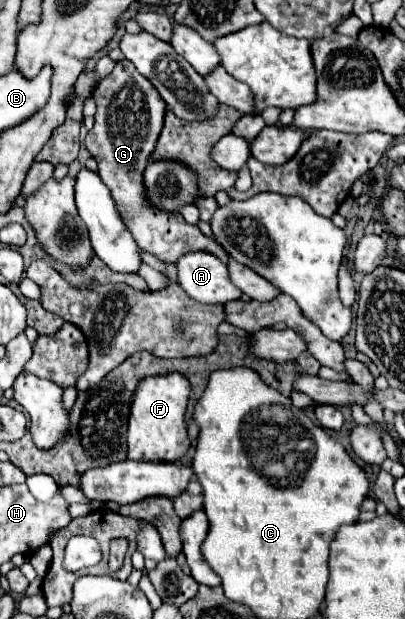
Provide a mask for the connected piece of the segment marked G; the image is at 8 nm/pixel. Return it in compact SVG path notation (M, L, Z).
M121 60L115 64L113 72L97 86L95 102L95 126L85 138L85 148L97 160L99 176L109 186L117 210L125 210L125 224L135 242L163 262L177 262L191 250L207 250L227 262L229 256L225 250L221 250L221 244L203 236L203 232L197 226L187 224L181 214L153 210L145 202L143 170L155 148L165 116L165 102L161 102L161 96L157 90L153 90L153 84L145 76L137 74L137 68L129 60Z

